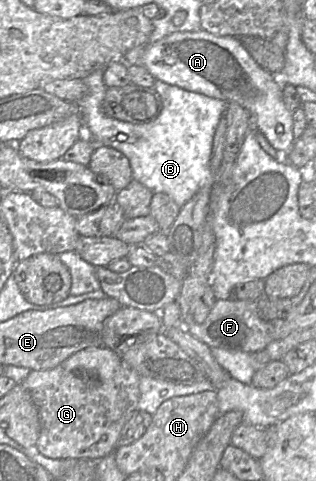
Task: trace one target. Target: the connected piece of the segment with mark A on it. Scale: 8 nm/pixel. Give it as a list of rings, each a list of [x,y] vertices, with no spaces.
[[[205,30],[197,32],[175,32],[148,44],[142,56],[144,66],[155,80],[178,86],[187,91],[199,93],[225,102],[235,102],[245,108],[251,117],[251,126],[261,132],[268,142],[279,152],[287,153],[292,147],[292,112],[286,107],[282,95],[282,83],[278,76],[272,75],[259,66],[237,37],[217,36]]]

